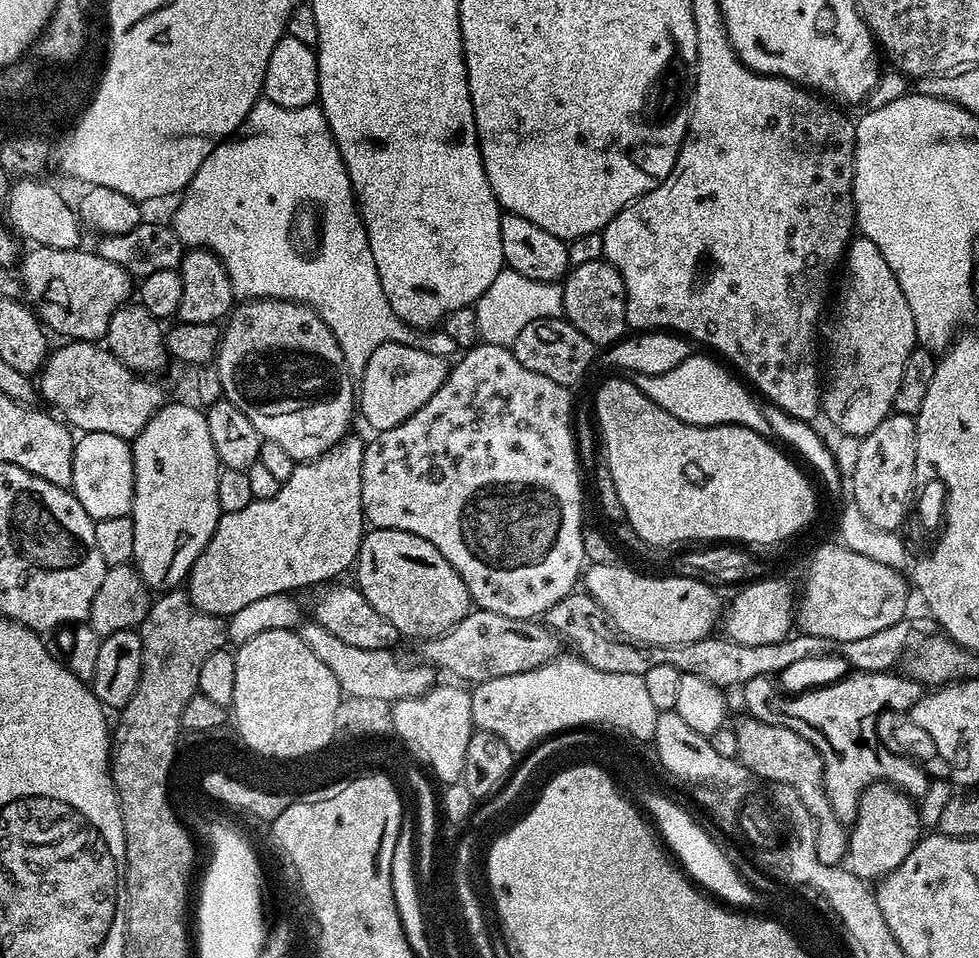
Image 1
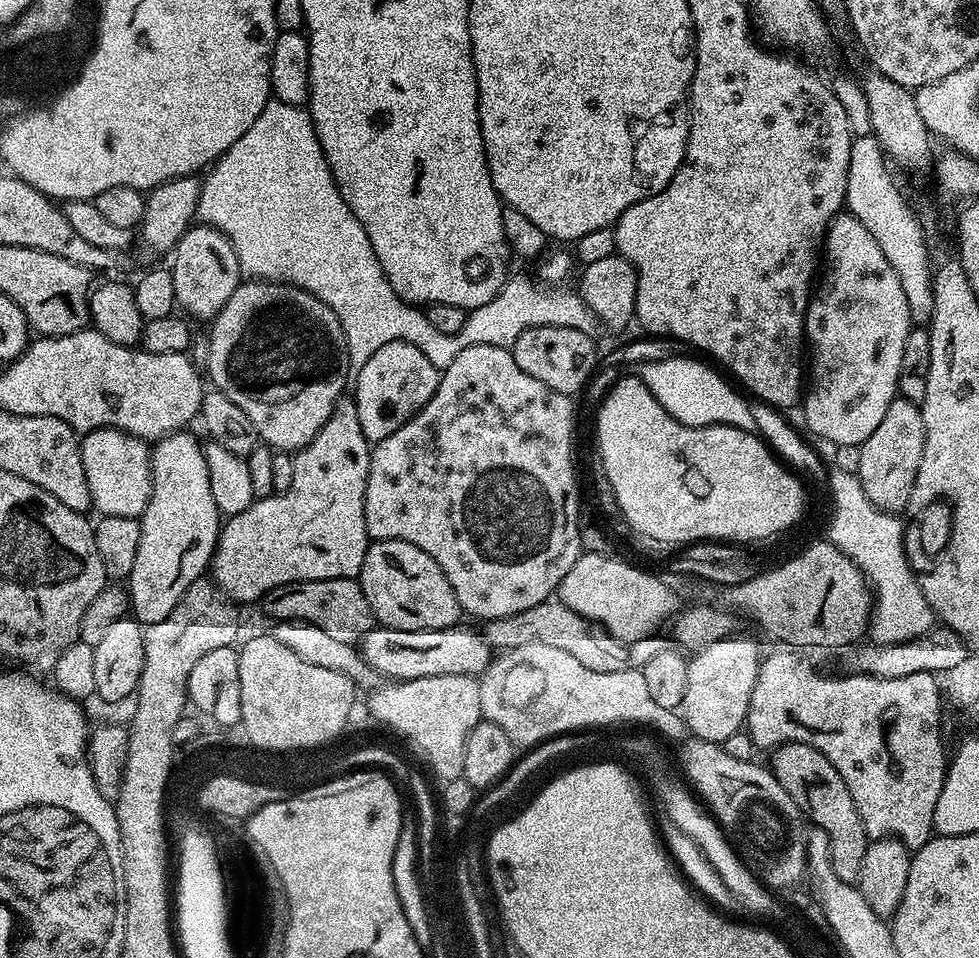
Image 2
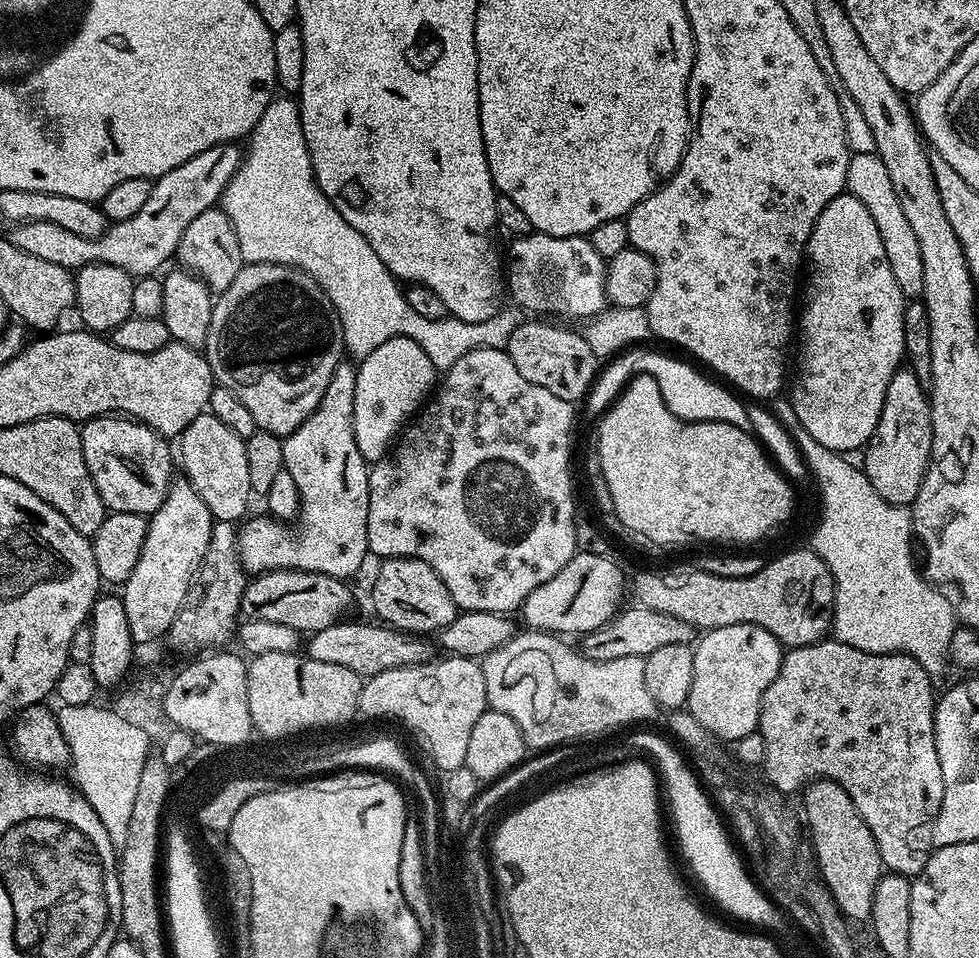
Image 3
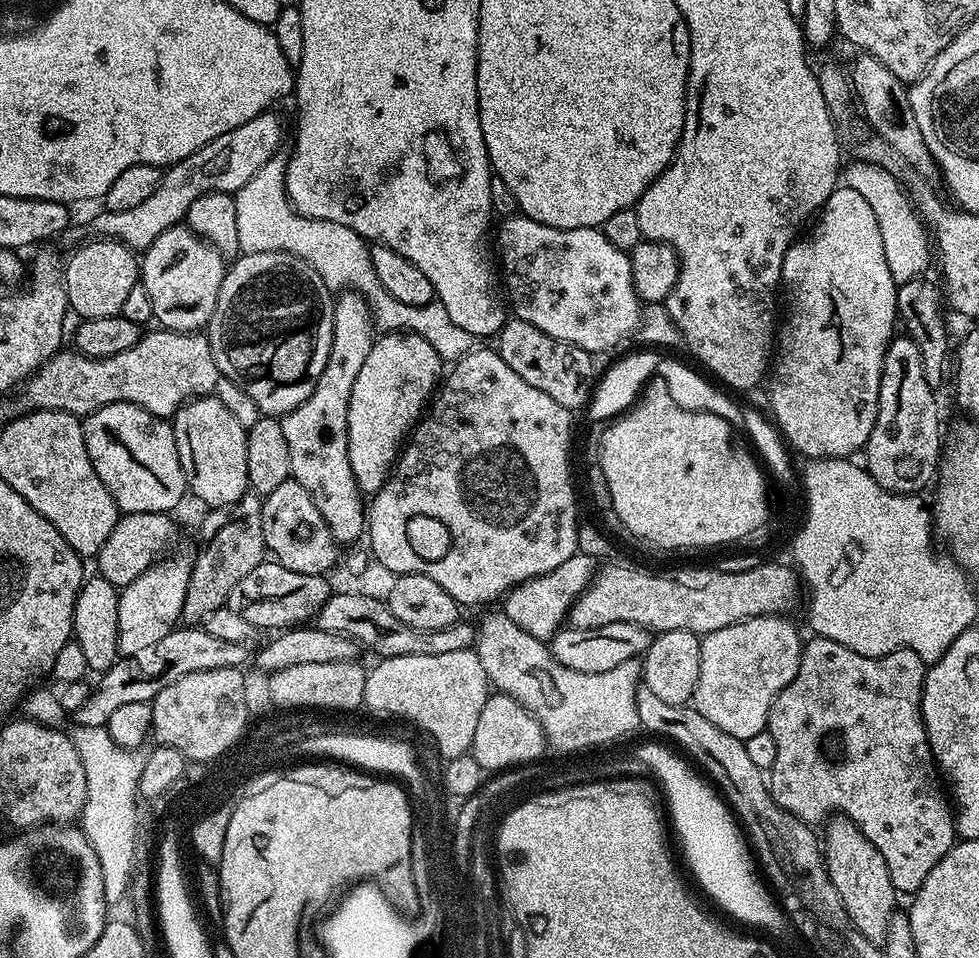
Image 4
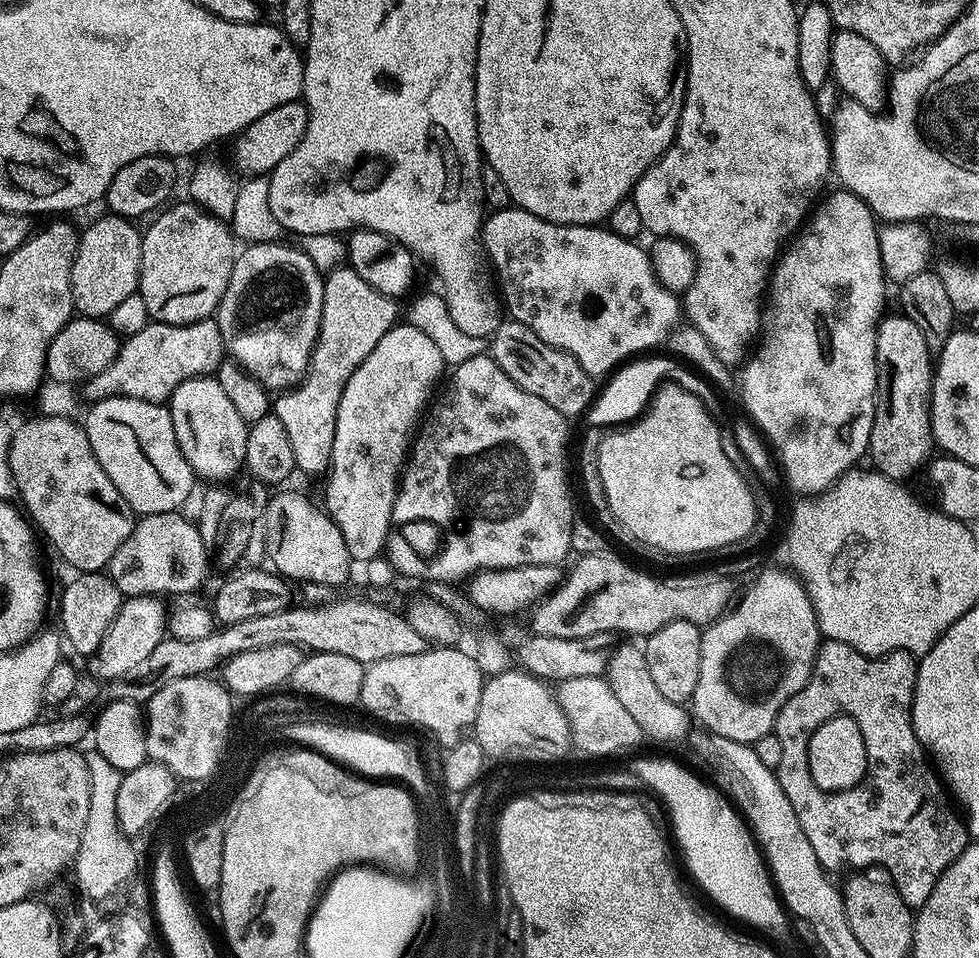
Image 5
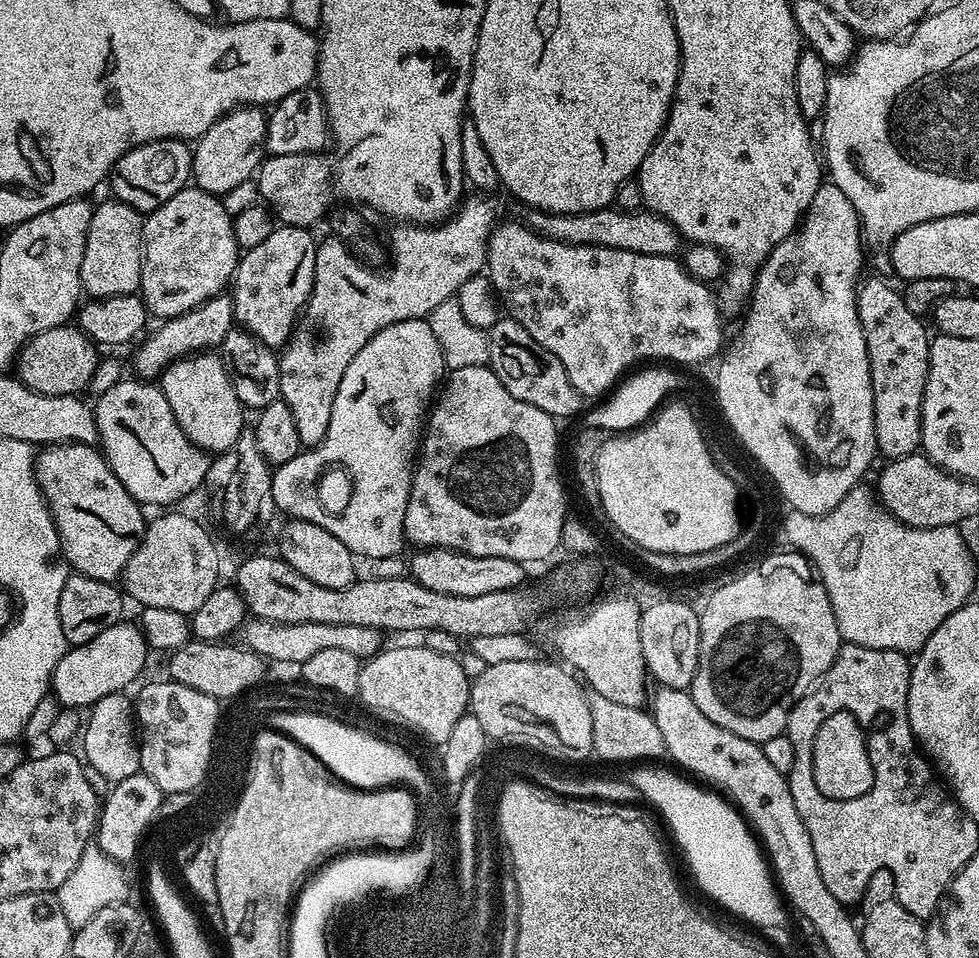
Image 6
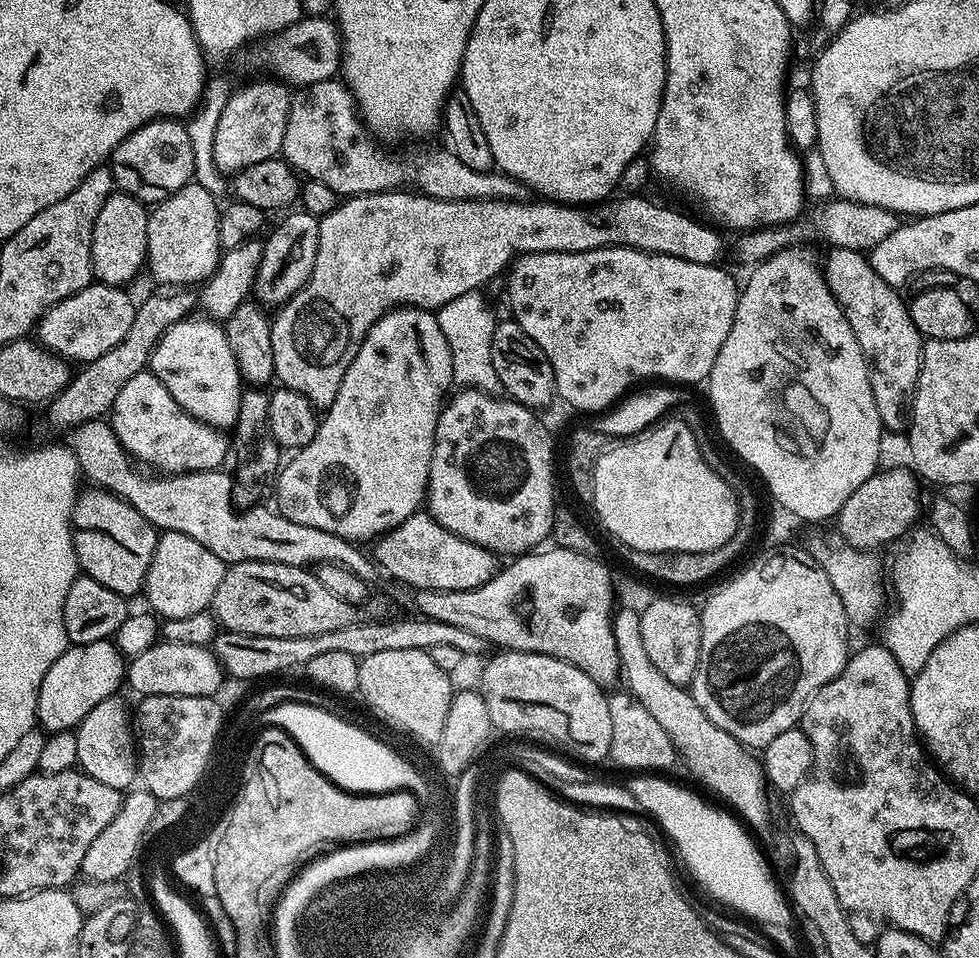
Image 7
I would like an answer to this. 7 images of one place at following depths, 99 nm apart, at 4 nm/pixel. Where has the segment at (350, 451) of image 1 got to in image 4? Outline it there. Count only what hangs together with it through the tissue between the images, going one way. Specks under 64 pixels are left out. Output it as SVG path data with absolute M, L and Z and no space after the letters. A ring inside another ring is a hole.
M344 290L335 297L334 338L330 346L330 358L326 358L326 370L314 386L314 394L306 402L290 410L280 420L282 434L286 434L286 446L290 446L291 479L297 480L316 499L318 510L330 526L337 545L352 546L366 532L366 504L360 487L356 484L354 470L350 470L348 450L348 411L350 393L362 371L362 362L370 354L374 343L374 321L368 301L359 292Z

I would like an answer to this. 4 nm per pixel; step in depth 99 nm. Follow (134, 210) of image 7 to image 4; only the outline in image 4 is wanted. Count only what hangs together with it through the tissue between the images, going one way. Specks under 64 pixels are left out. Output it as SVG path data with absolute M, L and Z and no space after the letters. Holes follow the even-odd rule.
M92 238L89 244L84 244L76 253L73 254L62 268L64 277L64 289L68 295L68 306L73 313L77 312L80 320L90 318L110 318L120 315L123 304L134 290L134 286L140 283L140 260L137 253L126 247L120 240L111 238Z

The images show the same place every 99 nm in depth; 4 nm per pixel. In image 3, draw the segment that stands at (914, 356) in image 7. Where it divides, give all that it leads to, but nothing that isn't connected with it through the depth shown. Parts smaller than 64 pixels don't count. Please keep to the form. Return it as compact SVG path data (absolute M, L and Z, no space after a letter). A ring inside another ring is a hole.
M898 370L894 374L894 378L890 378L890 386L886 386L886 398L882 402L882 414L878 418L878 426L874 426L874 434L868 439L866 447L863 449L864 461L862 467L866 478L870 478L870 486L874 486L874 490L878 490L878 494L882 494L882 498L886 498L886 502L891 504L911 505L911 500L921 495L924 487L924 475L928 473L928 463L932 457L932 405L930 403L929 393L926 391L925 385L918 382L918 378L910 370Z

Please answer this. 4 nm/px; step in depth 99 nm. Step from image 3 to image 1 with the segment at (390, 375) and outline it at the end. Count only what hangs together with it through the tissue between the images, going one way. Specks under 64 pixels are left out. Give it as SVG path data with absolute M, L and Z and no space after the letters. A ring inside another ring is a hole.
M383 344L370 354L364 371L358 376L358 412L364 415L373 433L385 432L410 418L446 382L450 371L447 359L438 354L430 354L426 349L414 344Z

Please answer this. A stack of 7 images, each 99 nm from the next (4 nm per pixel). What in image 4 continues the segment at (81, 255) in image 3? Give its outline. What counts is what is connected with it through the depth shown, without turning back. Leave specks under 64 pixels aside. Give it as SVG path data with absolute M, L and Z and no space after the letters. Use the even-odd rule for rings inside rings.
M269 110L258 114L258 118L250 118L243 126L237 126L227 134L218 134L214 142L206 142L202 150L190 154L190 158L182 158L182 162L171 165L161 175L158 190L134 206L131 210L121 212L109 212L100 210L100 213L92 220L91 235L96 238L111 238L120 240L126 247L133 250L149 248L166 230L181 223L187 217L190 206L198 202L211 192L231 192L235 194L266 162L270 162L281 151L280 143L284 140L284 120L276 113Z

